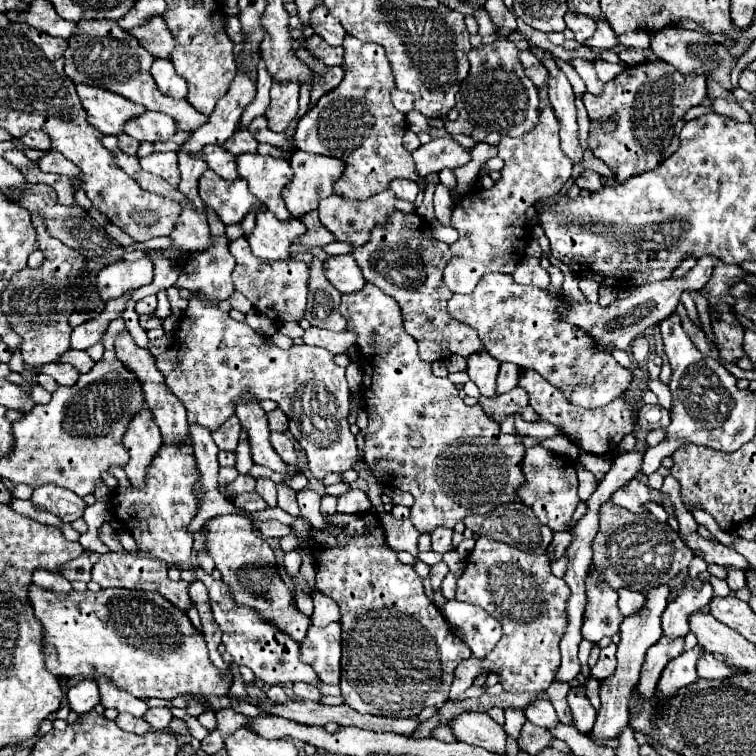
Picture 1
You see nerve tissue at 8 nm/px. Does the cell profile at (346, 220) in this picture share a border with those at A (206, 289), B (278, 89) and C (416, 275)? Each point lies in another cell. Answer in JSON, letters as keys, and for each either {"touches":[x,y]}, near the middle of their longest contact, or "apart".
{"A":"apart","B":"apart","C":{"touches":[371,231]}}

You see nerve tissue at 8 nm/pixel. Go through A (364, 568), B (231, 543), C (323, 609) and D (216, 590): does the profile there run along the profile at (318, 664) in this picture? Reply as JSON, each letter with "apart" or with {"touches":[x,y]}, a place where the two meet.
{"A":{"touches":[340,653]},"B":{"touches":[305,635]},"C":{"touches":[325,624]},"D":{"touches":[308,664]}}

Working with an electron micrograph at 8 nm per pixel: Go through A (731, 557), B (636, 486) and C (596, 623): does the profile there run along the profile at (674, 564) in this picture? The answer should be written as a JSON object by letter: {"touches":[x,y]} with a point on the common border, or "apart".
{"A":{"touches":[687,545]},"B":{"touches":[625,508]},"C":{"touches":[597,574]}}

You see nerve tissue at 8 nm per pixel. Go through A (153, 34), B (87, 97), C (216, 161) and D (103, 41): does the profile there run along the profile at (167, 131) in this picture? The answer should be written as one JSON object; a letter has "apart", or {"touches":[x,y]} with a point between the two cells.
{"A":"apart","B":{"touches":[133,118]},"C":"apart","D":{"touches":[165,113]}}

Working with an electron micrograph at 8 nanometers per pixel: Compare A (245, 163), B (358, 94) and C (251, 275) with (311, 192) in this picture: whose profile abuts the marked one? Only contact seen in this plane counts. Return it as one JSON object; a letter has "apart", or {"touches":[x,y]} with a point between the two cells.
{"A":{"touches":[283,188]},"B":{"touches":[328,156]},"C":"apart"}

